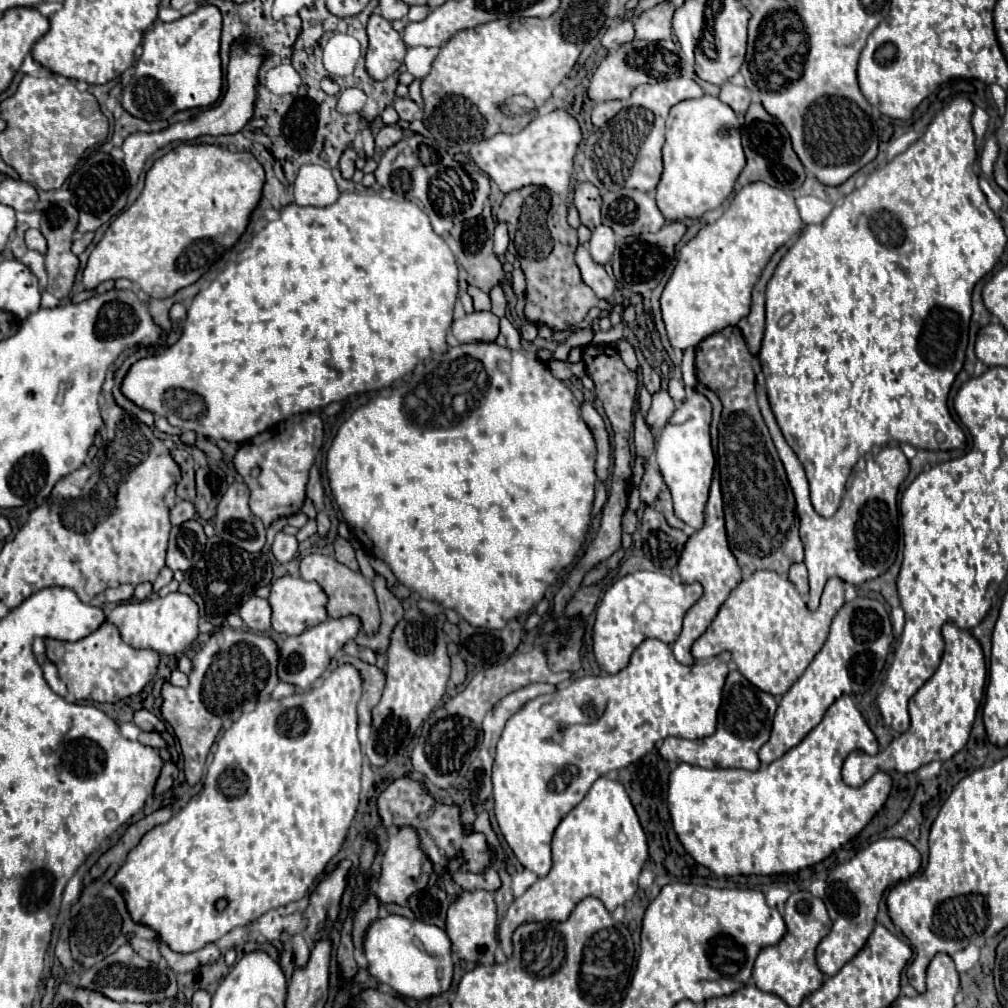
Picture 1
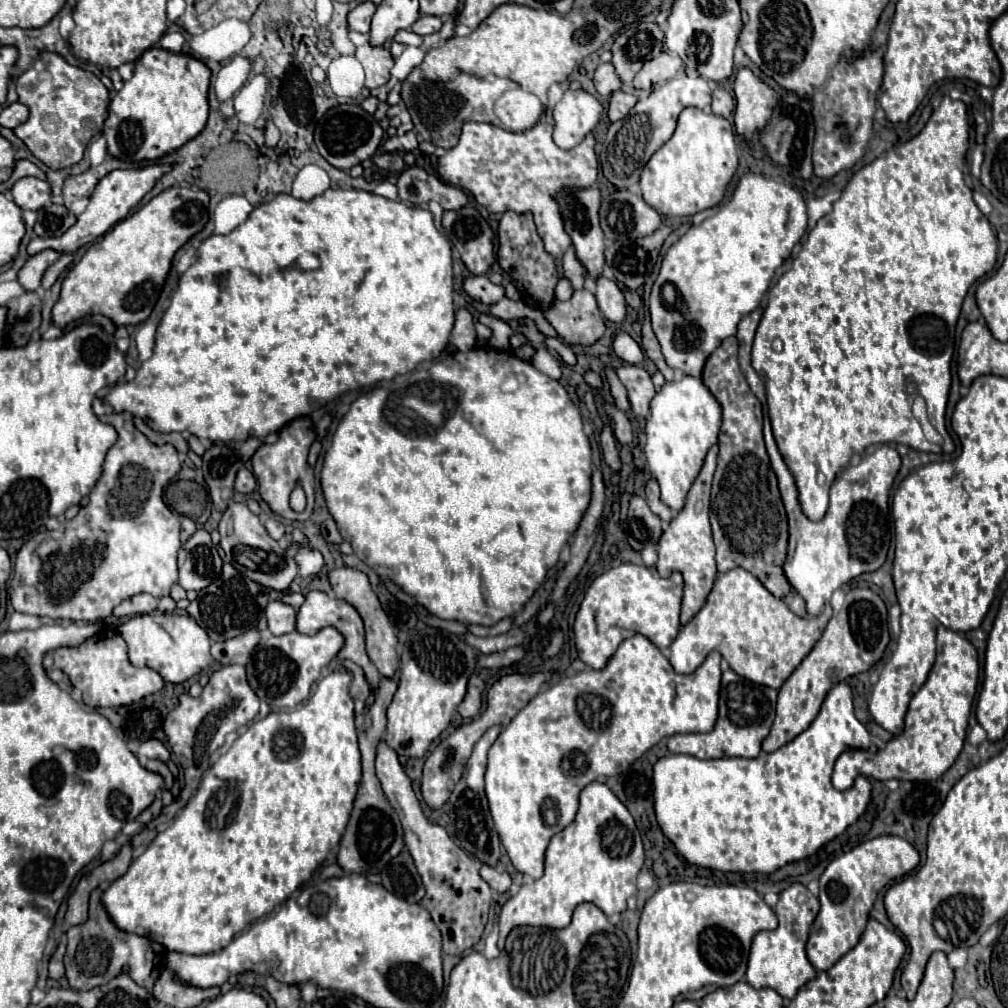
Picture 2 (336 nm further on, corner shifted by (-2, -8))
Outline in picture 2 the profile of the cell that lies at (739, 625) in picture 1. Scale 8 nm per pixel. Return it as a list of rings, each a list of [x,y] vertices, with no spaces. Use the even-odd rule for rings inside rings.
[[[734,567],[716,577],[704,607],[680,629],[670,645],[670,665],[676,673],[692,673],[702,665],[710,651],[718,651],[738,675],[780,689],[794,667],[798,667],[820,639],[828,619],[828,613],[818,617],[794,615],[786,603],[770,595],[754,575],[742,567]]]

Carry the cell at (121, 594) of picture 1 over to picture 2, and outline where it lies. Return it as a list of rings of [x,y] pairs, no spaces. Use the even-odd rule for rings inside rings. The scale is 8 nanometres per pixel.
[[[134,595],[126,601],[122,601],[116,609],[114,609],[114,615],[116,617],[134,617],[134,615],[144,615],[144,613],[152,613],[156,611],[158,607],[158,599],[152,597],[152,595]]]

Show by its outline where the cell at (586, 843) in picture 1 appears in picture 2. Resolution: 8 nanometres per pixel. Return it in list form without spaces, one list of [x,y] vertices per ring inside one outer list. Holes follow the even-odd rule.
[[[600,781],[588,783],[580,791],[576,819],[550,839],[550,845],[546,849],[544,875],[530,885],[522,885],[520,891],[504,903],[498,917],[498,947],[504,947],[506,935],[518,925],[550,929],[568,927],[572,911],[580,903],[594,903],[606,915],[626,911],[628,897],[636,895],[636,875],[642,865],[642,837],[630,811],[618,801],[608,785]]]

